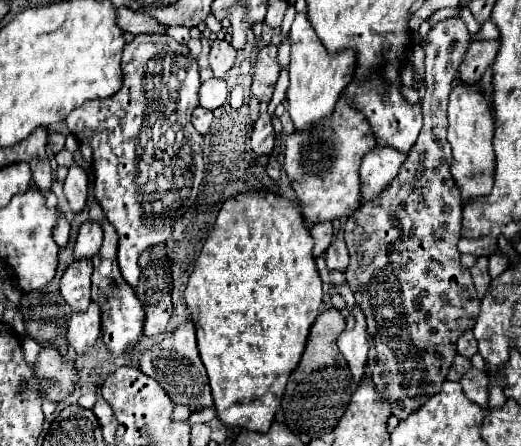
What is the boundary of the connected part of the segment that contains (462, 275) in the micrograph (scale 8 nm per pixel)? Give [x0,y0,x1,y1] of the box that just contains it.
[345,17,479,419]

